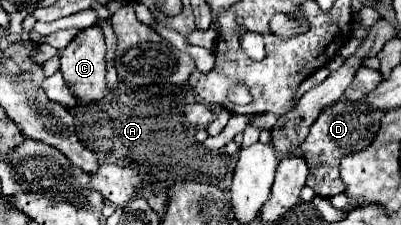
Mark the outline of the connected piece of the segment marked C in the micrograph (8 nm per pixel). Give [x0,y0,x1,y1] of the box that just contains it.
[61,25,107,103]

